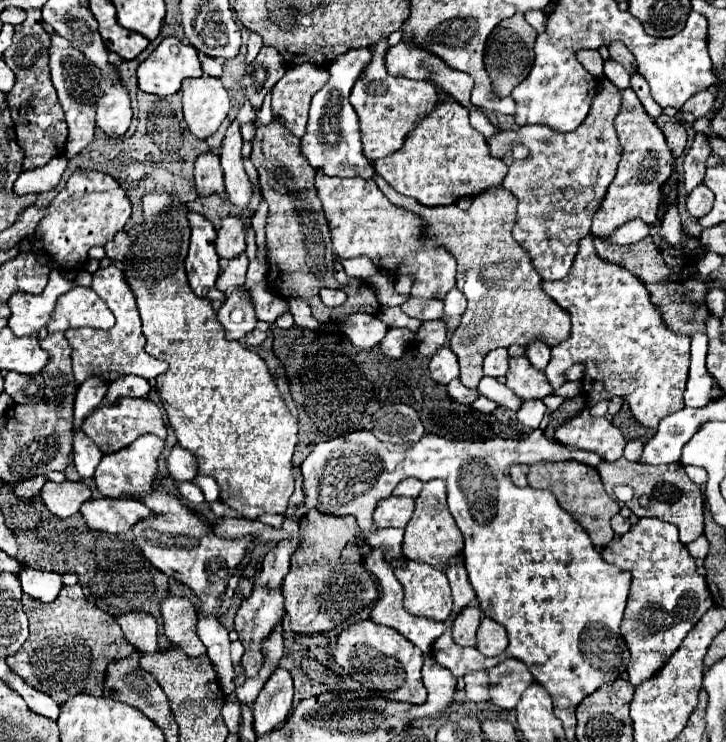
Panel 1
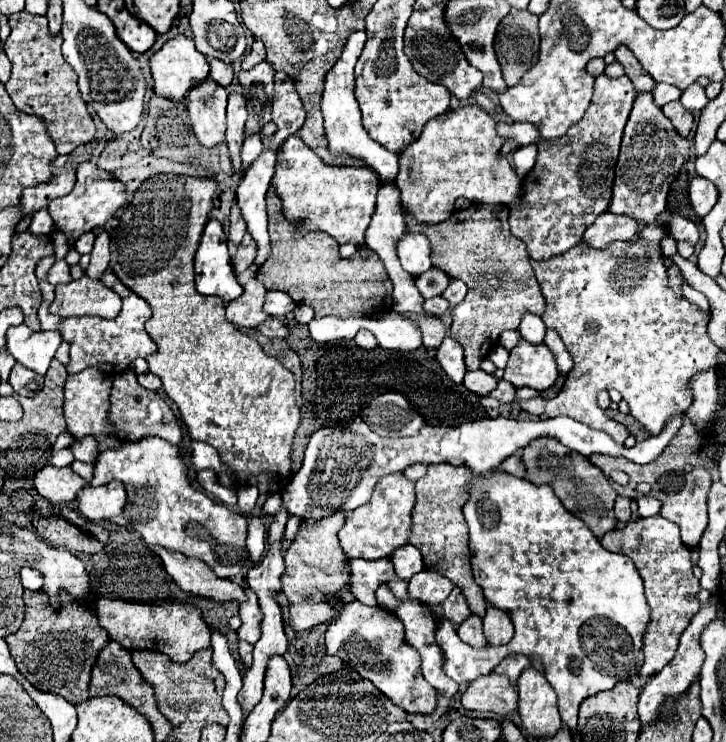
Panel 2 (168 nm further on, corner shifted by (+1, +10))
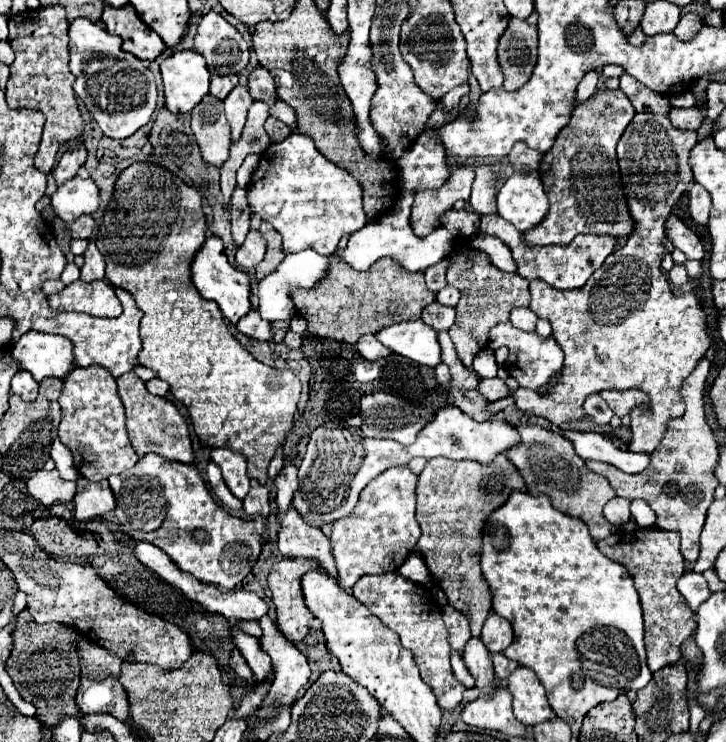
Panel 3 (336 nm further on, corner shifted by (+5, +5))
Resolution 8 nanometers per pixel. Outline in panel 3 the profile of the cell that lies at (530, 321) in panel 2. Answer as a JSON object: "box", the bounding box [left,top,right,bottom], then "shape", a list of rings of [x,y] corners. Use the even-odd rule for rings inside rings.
{"box":[510,307,536,331],"shape":[[[516,307],[510,313],[510,323],[522,331],[534,331],[536,325],[536,315],[528,307]]]}

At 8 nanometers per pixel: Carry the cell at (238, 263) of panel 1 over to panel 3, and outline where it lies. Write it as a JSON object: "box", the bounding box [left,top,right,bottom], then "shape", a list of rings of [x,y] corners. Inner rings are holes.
{"box":[236,229,266,271],"shape":[[[252,229],[246,235],[246,241],[236,251],[236,265],[244,271],[254,269],[264,259],[264,253],[266,253],[266,241],[258,231]]]}

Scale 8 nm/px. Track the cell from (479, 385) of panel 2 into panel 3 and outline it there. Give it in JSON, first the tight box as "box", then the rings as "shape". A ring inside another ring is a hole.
{"box":[480,377,510,401],"shape":[[[498,377],[482,379],[480,381],[480,393],[484,393],[484,397],[490,397],[490,401],[498,401],[498,399],[504,399],[504,397],[510,395],[506,383]]]}

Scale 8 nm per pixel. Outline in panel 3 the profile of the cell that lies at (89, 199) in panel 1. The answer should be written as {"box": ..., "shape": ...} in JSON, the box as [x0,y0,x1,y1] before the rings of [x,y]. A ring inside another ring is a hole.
{"box":[50,177,100,223],"shape":[[[74,177],[56,189],[50,207],[64,219],[64,223],[72,223],[84,213],[92,215],[98,209],[98,201],[100,195],[96,183],[90,177]]]}

